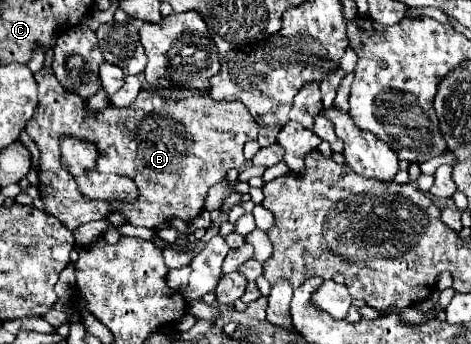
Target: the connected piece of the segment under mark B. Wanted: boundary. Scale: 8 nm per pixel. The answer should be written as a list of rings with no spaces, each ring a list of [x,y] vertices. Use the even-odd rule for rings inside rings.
[[[43,68],[35,74],[35,80],[39,84],[39,104],[25,130],[41,150],[39,192],[45,202],[45,212],[59,218],[69,230],[93,220],[103,220],[113,212],[123,212],[133,226],[153,230],[173,218],[191,222],[203,212],[207,190],[221,182],[223,176],[227,176],[227,170],[239,170],[245,164],[243,144],[257,138],[257,124],[245,104],[215,102],[209,94],[173,100],[173,118],[159,114],[159,108],[165,106],[157,106],[159,94],[163,94],[157,90],[143,90],[137,108],[107,106],[93,116],[85,116],[85,100],[67,92],[59,80],[55,80],[51,70]],[[143,94],[149,98],[145,100]],[[63,136],[91,140],[99,150],[95,170],[131,178],[139,188],[139,200],[135,200],[135,204],[105,204],[105,200],[87,200],[79,192],[71,172],[67,172],[59,160],[59,140],[63,140]]]

